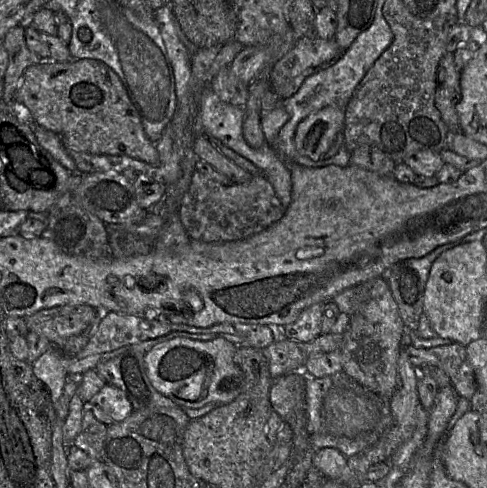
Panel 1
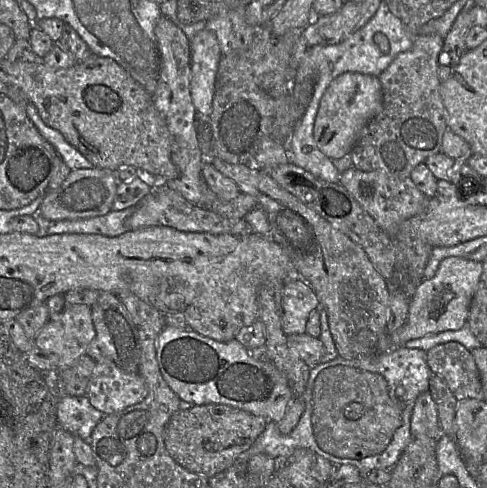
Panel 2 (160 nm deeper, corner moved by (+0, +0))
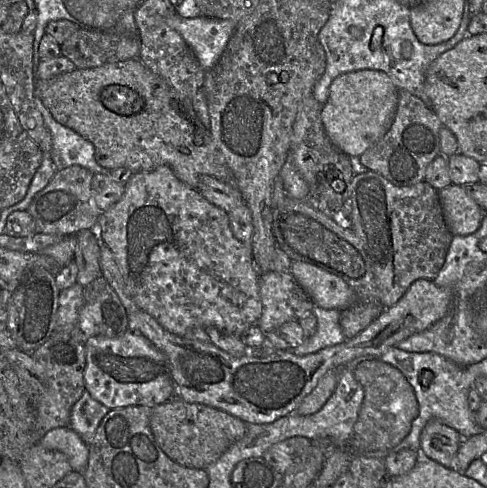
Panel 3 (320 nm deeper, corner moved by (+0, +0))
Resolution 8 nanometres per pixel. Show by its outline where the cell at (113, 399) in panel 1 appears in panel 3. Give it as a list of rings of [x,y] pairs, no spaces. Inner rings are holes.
[[[131,330],[121,336],[94,336],[85,343],[85,388],[109,409],[126,406],[155,406],[175,396],[166,355],[141,333]]]

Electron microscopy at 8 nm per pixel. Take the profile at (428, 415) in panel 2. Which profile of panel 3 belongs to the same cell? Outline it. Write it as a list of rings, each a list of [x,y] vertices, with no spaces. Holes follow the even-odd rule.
[[[430,420],[420,436],[419,452],[421,458],[434,460],[451,469],[452,460],[456,457],[463,438],[451,427],[439,420]]]

